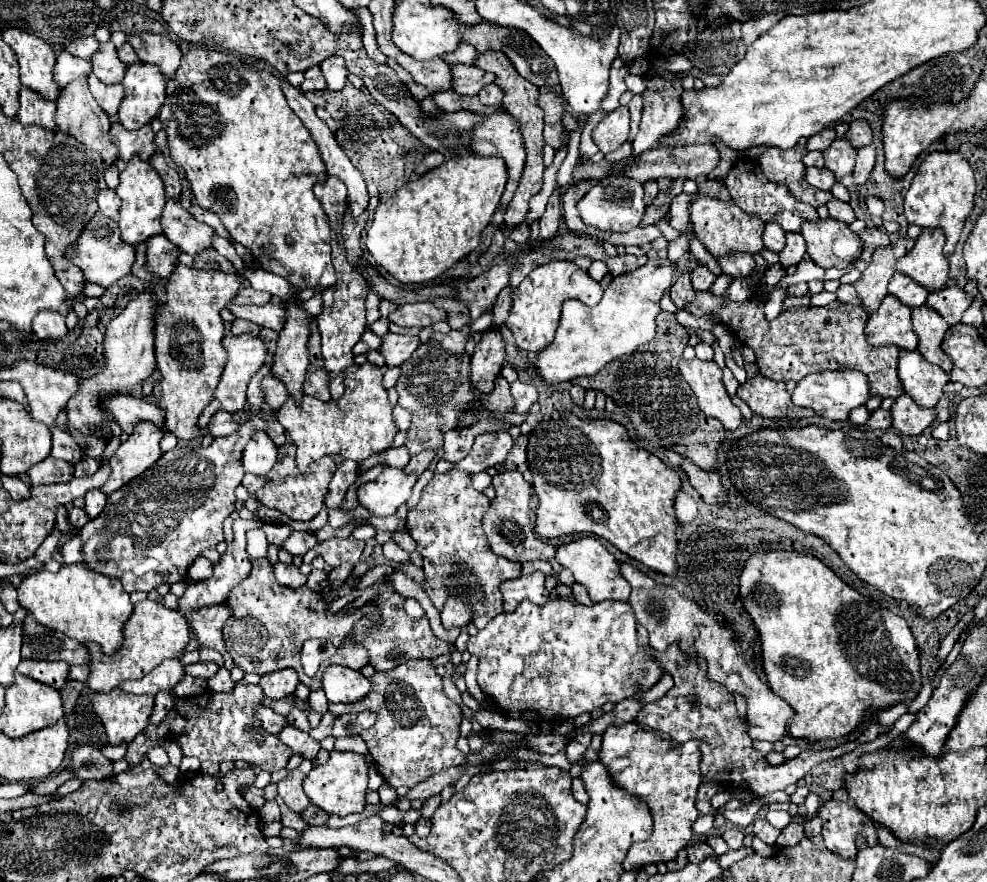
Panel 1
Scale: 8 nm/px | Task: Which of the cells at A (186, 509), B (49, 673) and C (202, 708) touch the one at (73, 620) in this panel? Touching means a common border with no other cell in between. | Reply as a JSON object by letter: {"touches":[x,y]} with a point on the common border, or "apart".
{"A":{"touches":[106,575]},"B":"apart","C":"apart"}

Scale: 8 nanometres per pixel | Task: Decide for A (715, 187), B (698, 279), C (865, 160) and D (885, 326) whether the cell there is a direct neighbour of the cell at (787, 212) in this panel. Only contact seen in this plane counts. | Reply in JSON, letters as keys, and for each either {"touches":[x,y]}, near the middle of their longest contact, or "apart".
{"A":{"touches":[728,190]},"B":"apart","C":"apart","D":"apart"}

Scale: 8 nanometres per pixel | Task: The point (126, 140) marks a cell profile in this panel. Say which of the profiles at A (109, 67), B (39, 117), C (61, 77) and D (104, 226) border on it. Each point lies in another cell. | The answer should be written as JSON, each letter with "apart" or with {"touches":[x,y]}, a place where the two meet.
{"A":"apart","B":"apart","C":"apart","D":"apart"}

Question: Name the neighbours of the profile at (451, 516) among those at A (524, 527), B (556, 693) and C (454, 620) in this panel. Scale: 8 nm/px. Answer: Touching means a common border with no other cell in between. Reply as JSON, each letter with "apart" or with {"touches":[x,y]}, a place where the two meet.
{"A":{"touches":[489,542]},"B":{"touches":[491,620]},"C":{"touches":[464,600]}}

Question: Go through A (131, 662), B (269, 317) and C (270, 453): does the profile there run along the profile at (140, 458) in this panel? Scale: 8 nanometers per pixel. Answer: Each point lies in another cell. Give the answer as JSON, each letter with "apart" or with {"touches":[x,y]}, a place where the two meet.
{"A":"apart","B":"apart","C":"apart"}

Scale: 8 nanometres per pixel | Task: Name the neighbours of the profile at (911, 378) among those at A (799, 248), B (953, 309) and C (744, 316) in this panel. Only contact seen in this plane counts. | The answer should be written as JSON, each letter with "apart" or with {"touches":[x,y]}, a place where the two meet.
{"A":"apart","B":"apart","C":{"touches":[898,373]}}

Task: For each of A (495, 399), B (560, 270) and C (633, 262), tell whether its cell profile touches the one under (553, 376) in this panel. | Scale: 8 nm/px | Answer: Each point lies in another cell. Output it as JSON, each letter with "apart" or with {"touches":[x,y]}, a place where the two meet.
{"A":"apart","B":{"touches":[560,316]},"C":{"touches":[631,271]}}

